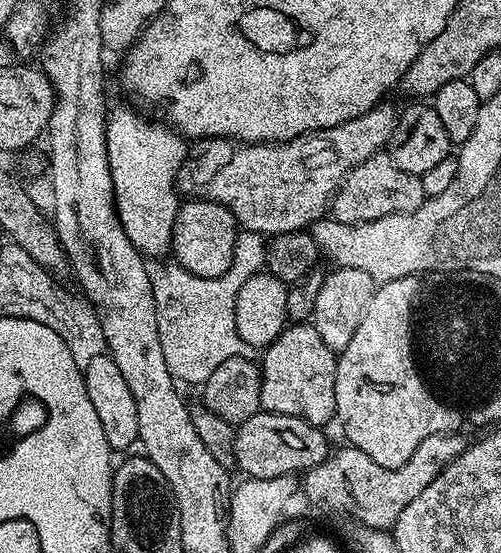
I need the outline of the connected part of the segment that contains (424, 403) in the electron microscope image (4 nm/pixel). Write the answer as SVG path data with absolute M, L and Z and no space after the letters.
M402 276L396 280L382 281L376 287L373 298L369 298L369 310L365 310L365 318L361 318L361 326L357 326L357 334L353 334L349 346L345 346L343 351L338 353L335 362L337 366L335 410L338 419L340 421L343 419L343 432L351 439L348 440L350 447L369 454L369 458L373 458L377 466L386 468L405 466L405 462L413 458L413 450L417 450L417 446L421 446L425 438L442 432L455 434L460 431L460 411L445 403L434 391L431 393L415 366L411 295L415 291L416 293L420 291L417 281L415 276Z

